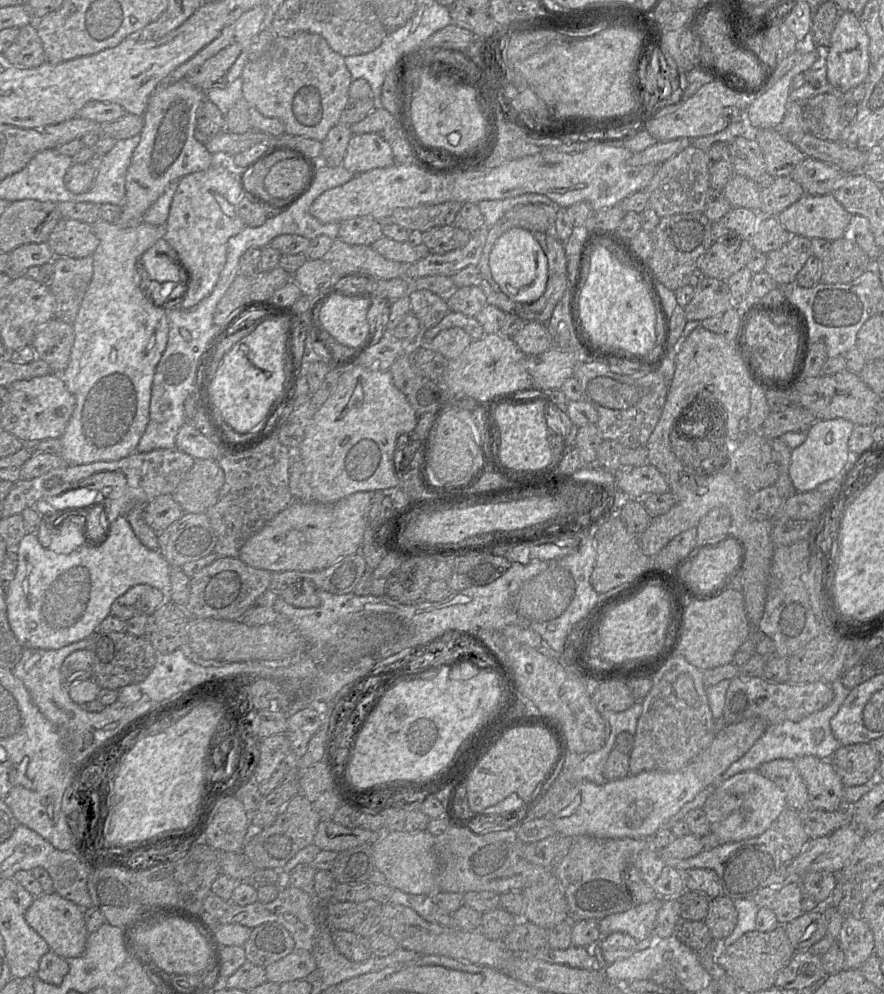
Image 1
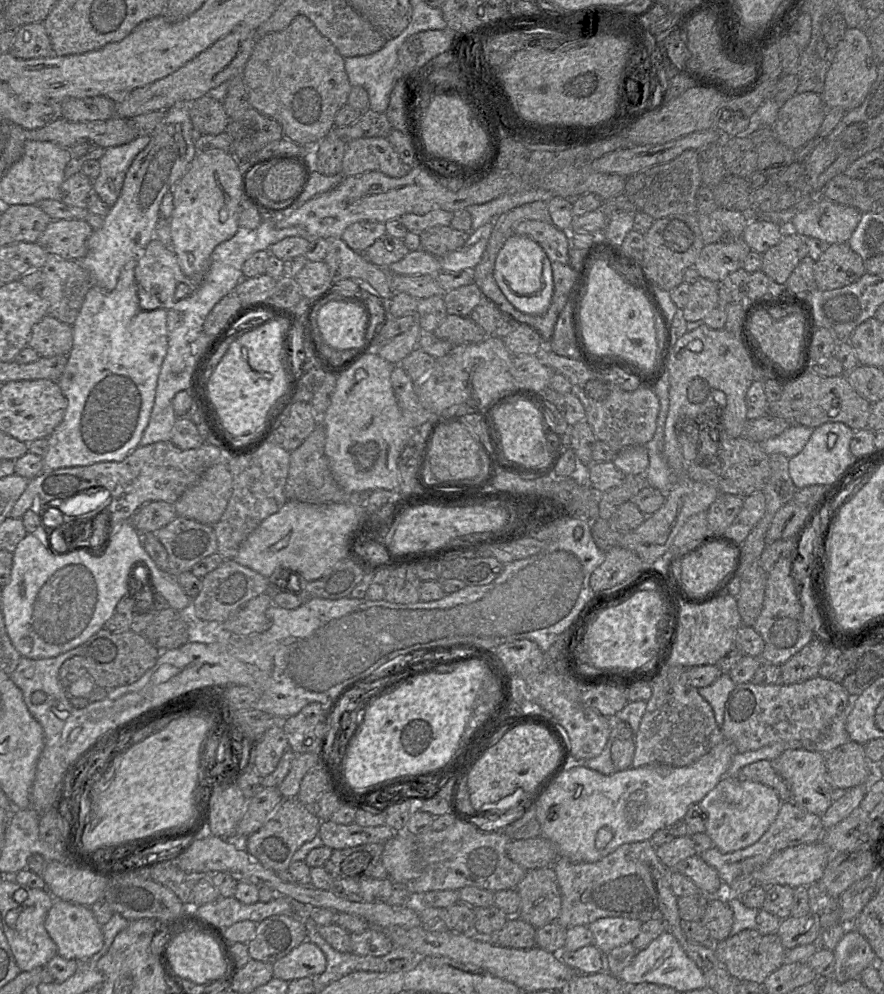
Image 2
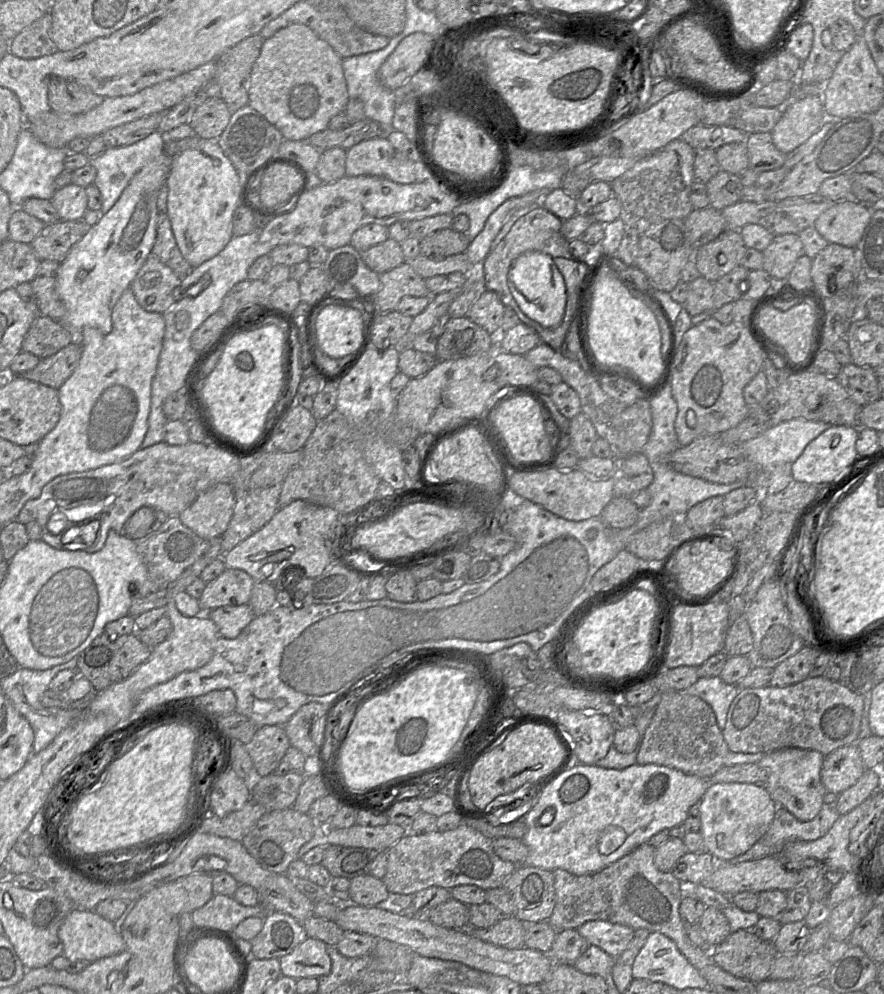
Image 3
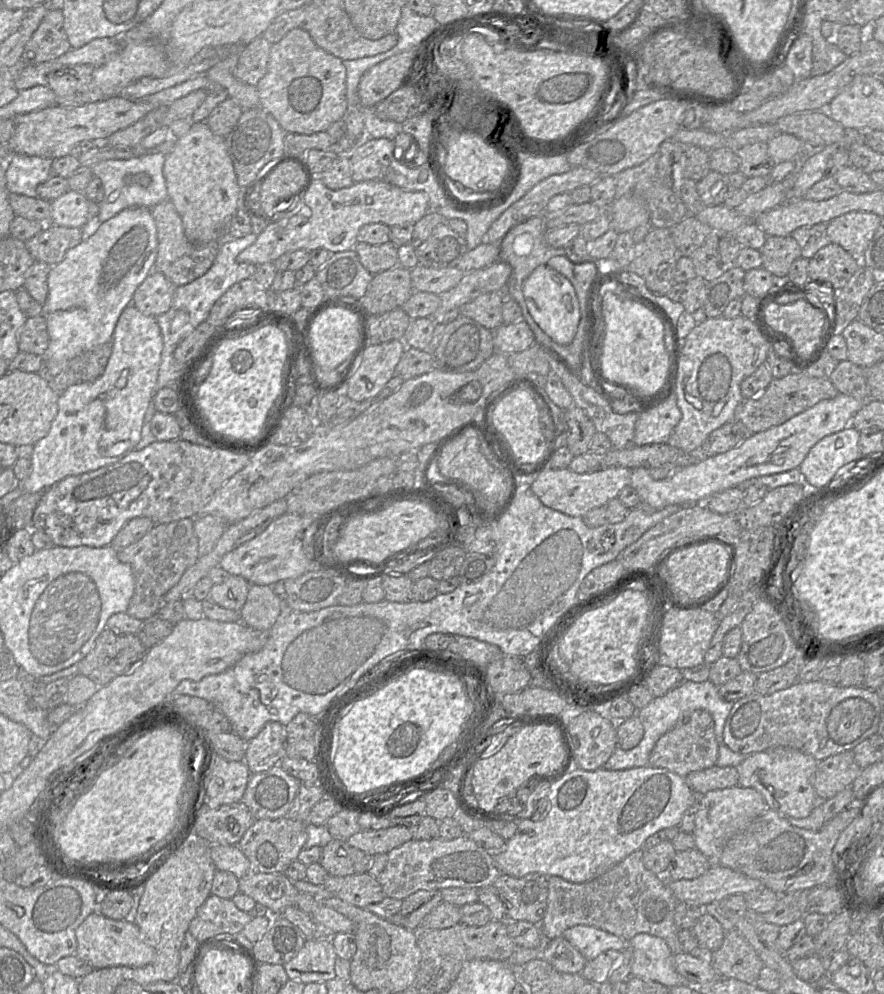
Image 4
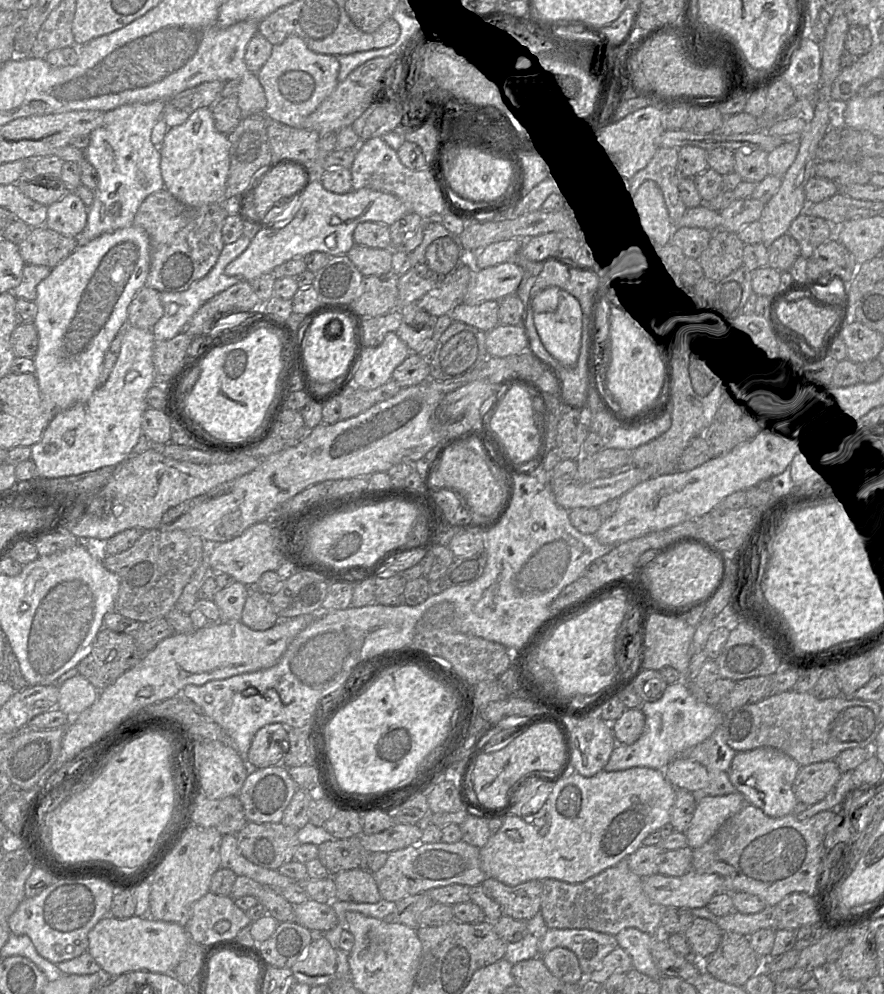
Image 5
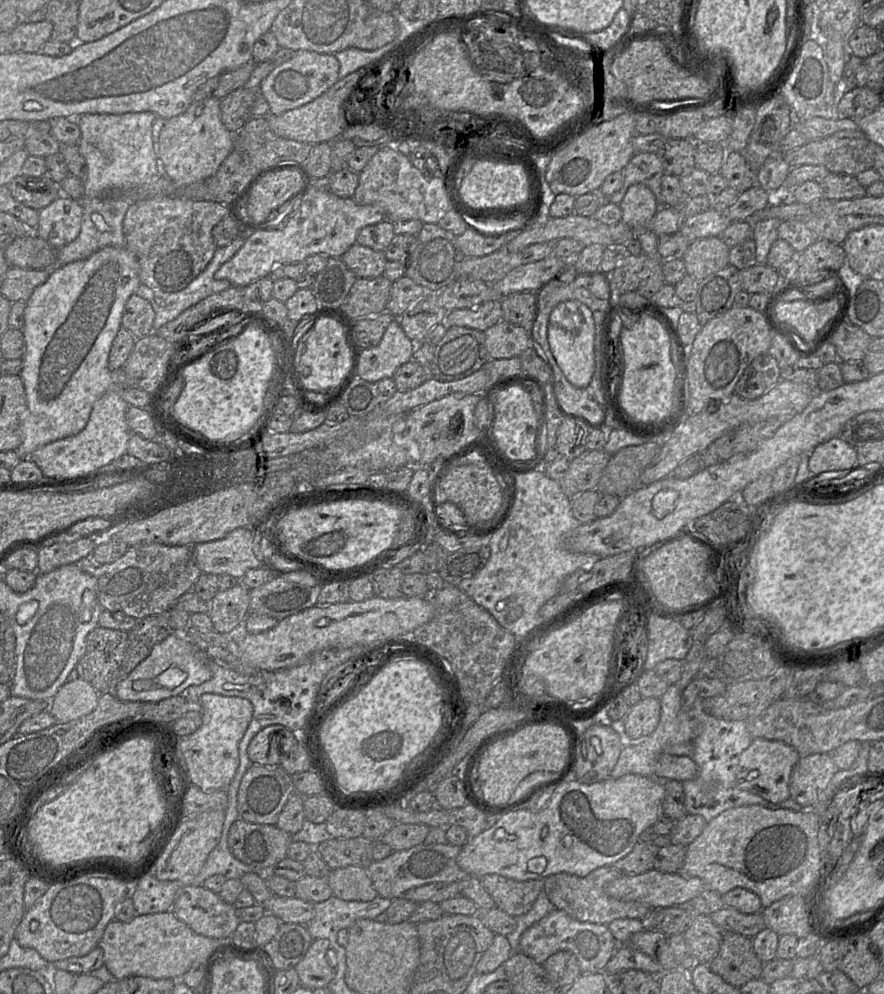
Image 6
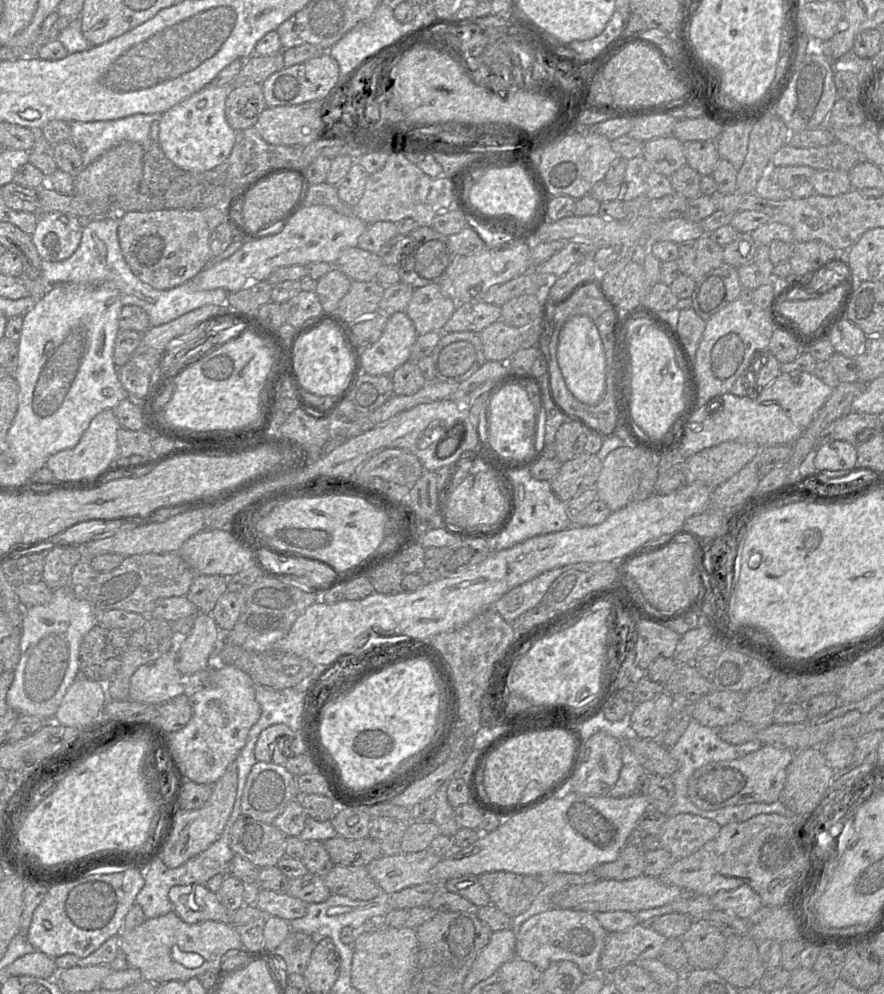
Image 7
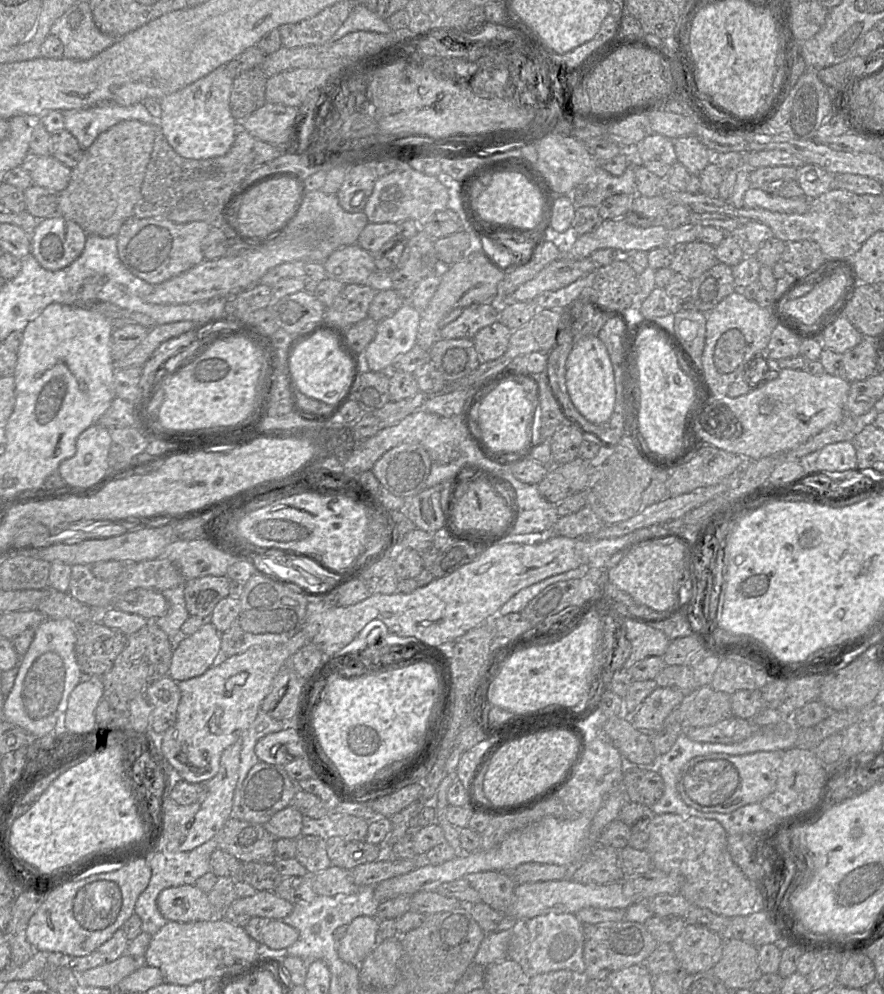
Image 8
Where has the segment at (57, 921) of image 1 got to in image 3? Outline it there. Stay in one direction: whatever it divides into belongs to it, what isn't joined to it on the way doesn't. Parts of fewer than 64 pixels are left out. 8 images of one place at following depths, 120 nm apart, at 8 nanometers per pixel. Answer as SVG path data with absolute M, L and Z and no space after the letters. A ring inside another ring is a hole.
M72 909L63 920L58 937L63 945L62 955L71 962L92 963L98 959L113 956L125 950L125 942L113 922L109 922L93 910Z

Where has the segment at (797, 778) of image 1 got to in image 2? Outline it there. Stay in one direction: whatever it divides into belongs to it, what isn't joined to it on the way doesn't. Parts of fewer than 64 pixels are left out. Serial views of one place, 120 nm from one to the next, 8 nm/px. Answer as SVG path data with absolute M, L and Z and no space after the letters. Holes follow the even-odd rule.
M758 760L748 764L738 772L737 776L768 785L777 792L782 802L791 801L789 787L769 760Z

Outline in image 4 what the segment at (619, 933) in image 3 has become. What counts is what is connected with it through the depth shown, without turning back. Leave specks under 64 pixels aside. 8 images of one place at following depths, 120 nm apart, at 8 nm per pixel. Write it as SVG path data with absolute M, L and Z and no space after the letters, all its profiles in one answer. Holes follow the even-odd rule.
M576 925L565 930L562 934L585 958L586 961L595 959L607 950L622 951L627 941L599 928L587 925Z

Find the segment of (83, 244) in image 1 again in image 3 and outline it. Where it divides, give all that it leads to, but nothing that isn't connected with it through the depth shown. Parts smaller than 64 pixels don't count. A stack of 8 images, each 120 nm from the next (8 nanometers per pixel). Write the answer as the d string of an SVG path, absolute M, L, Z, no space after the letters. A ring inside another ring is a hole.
M60 220L48 224L30 243L36 256L41 260L61 263L71 247L80 241L90 226L83 220Z

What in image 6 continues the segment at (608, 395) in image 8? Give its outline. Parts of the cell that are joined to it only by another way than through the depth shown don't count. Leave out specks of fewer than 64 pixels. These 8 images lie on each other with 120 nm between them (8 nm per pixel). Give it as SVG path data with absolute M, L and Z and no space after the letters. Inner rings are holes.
M576 300L559 303L550 314L547 337L552 355L566 379L576 388L586 388L596 366L596 328L591 310Z

